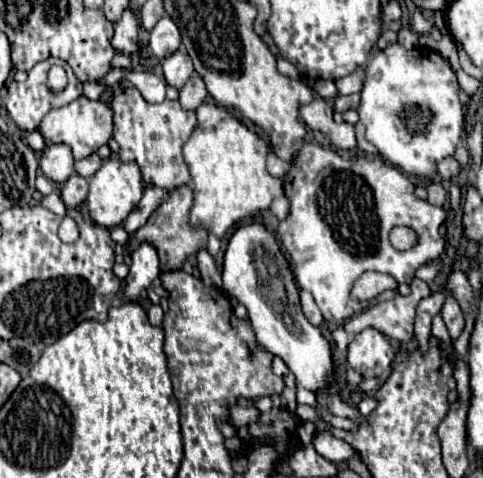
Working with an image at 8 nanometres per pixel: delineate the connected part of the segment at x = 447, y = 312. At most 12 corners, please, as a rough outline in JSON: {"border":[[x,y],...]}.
{"border":[[447,297],[441,315],[455,341],[463,331],[463,313]]}

